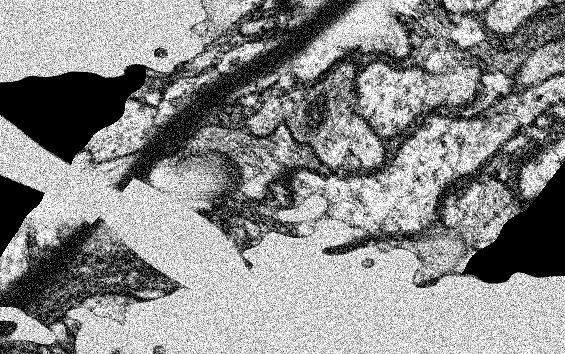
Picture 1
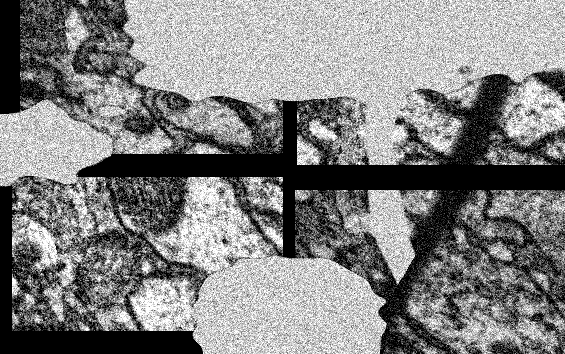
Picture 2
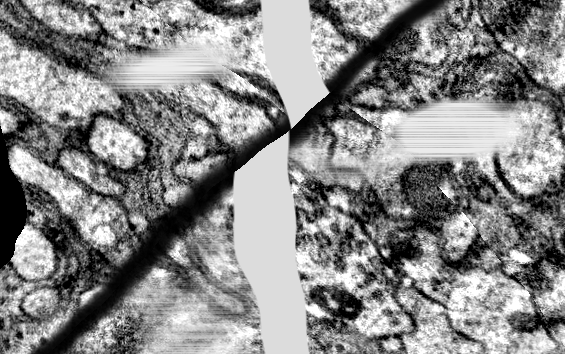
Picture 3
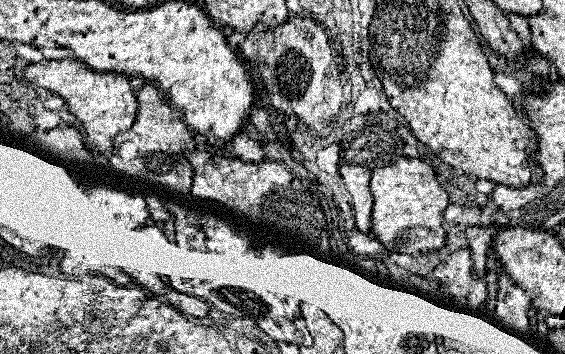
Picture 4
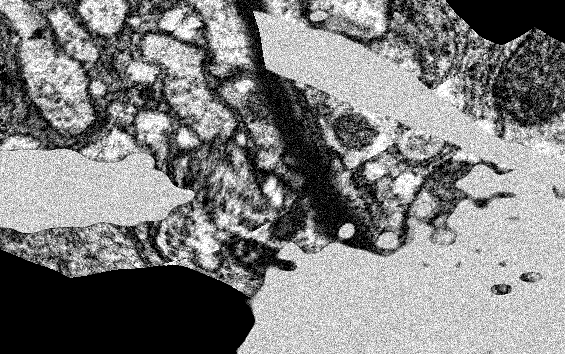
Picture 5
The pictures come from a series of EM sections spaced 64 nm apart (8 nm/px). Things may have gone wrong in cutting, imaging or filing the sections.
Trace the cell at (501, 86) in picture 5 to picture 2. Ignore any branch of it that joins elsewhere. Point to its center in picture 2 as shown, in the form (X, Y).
(169, 192)

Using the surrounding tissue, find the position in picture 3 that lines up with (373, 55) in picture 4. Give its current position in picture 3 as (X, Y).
(478, 11)

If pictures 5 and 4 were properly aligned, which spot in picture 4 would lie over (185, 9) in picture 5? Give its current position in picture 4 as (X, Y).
(41, 94)

